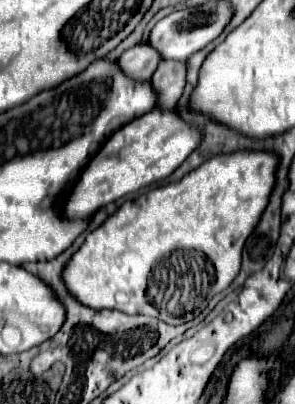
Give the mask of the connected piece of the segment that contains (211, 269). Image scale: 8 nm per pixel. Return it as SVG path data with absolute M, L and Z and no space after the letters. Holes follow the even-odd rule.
M237 150L237 152L229 152L229 154L219 154L219 156L213 156L213 158L205 160L199 168L191 170L179 182L171 182L167 186L155 188L147 194L141 194L133 202L125 202L101 228L87 234L85 244L79 248L77 254L73 254L71 262L67 264L67 268L63 272L67 288L71 288L75 298L79 298L85 306L91 306L91 308L113 308L113 310L121 310L121 312L127 312L127 314L145 314L145 316L153 316L153 318L157 318L165 324L171 324L171 326L181 326L181 324L191 322L195 316L199 316L205 310L207 300L211 300L215 294L229 288L231 282L235 280L235 276L239 274L243 246L245 246L247 238L253 234L253 230L257 228L257 224L259 224L267 204L269 204L269 198L271 198L275 182L277 182L277 176L275 176L277 166L279 166L279 156L275 152L269 152L269 150L259 150L259 152L257 150ZM149 274L151 274L151 300L147 296Z

